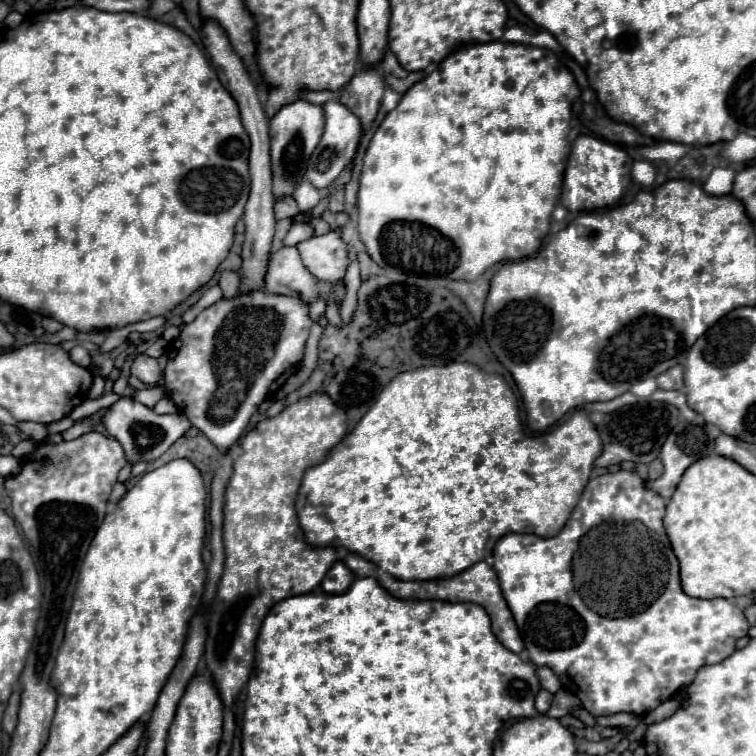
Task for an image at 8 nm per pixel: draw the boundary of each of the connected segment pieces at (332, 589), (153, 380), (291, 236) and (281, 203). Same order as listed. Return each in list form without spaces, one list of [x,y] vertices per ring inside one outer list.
[[[338,560],[326,572],[326,578],[322,580],[322,590],[328,594],[344,594],[350,588],[350,582],[354,582],[352,570],[342,560]]]
[[[140,354],[140,356],[136,356],[136,360],[134,360],[132,368],[130,368],[130,374],[136,376],[144,384],[158,384],[158,380],[160,380],[158,360]]]
[[[294,222],[288,230],[288,236],[284,240],[284,246],[298,246],[298,242],[304,242],[306,238],[314,236],[314,226],[310,222]]]
[[[278,198],[276,200],[276,218],[286,218],[286,216],[294,216],[296,214],[296,200],[294,198]]]

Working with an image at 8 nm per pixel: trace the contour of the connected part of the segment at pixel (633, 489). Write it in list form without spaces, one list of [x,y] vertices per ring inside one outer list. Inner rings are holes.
[[[618,470],[614,474],[604,474],[604,476],[588,480],[588,484],[580,496],[580,502],[576,504],[572,516],[568,518],[566,526],[562,528],[562,532],[558,536],[542,540],[540,536],[532,536],[532,534],[528,534],[528,536],[526,534],[506,534],[494,546],[494,570],[498,564],[496,574],[500,580],[500,588],[502,588],[502,594],[508,602],[508,606],[510,606],[510,612],[514,614],[514,620],[518,624],[522,638],[526,638],[524,646],[530,654],[530,662],[536,666],[548,666],[550,670],[554,670],[554,674],[562,682],[562,688],[572,692],[574,696],[578,696],[580,702],[584,704],[584,708],[596,718],[612,716],[618,712],[634,712],[634,714],[644,716],[646,712],[654,710],[664,700],[668,700],[672,694],[676,694],[680,688],[686,688],[694,680],[694,674],[702,666],[718,664],[724,658],[728,658],[736,650],[736,642],[740,638],[748,636],[748,630],[750,630],[744,612],[740,608],[736,608],[734,604],[730,604],[726,598],[700,600],[700,598],[690,598],[684,594],[684,590],[680,586],[680,578],[678,578],[678,560],[672,552],[670,540],[662,526],[664,510],[666,510],[664,498],[660,494],[654,494],[654,490],[648,488],[648,484],[640,478],[638,472]],[[572,592],[576,592],[578,598],[572,598]]]

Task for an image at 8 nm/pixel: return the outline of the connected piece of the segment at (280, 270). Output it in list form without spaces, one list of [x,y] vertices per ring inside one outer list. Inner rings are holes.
[[[280,248],[270,256],[268,272],[266,272],[266,288],[274,294],[302,298],[302,302],[312,304],[318,298],[326,300],[326,304],[334,302],[342,306],[346,296],[346,286],[342,282],[322,282],[314,278],[302,266],[300,254],[296,248]]]

